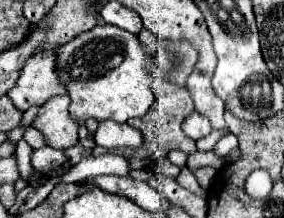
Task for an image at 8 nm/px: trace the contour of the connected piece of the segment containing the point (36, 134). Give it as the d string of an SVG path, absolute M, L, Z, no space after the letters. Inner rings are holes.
M28 127L22 137L32 148L37 149L45 146L41 133L32 127Z

